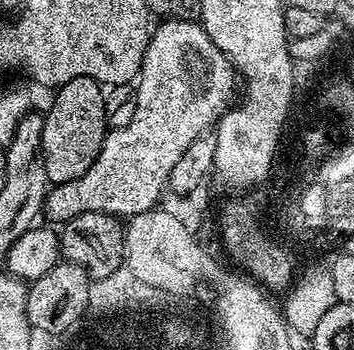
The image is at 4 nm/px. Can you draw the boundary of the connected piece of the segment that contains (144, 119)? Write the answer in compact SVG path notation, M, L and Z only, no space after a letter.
M164 18L159 21L160 24L151 29L148 37L148 45L146 46L146 54L144 55L144 61L140 67L140 74L135 81L134 87L138 94L138 110L134 110L134 118L130 118L130 123L127 126L121 128L113 128L104 137L104 145L100 147L100 152L96 155L95 162L90 166L90 170L86 170L86 174L82 174L82 178L74 178L70 182L62 182L55 185L49 191L46 201L46 216L49 216L52 220L57 222L63 222L70 218L78 218L78 214L86 214L87 212L107 212L109 216L117 218L131 218L138 214L142 214L143 211L150 211L155 209L161 202L160 195L165 194L166 189L169 187L168 179L170 178L171 171L178 163L178 158L182 157L182 154L189 149L190 144L198 139L200 136L211 133L218 121L223 118L224 113L232 107L234 103L234 97L238 92L238 73L235 68L232 67L232 61L228 59L226 54L222 54L222 50L218 50L218 46L214 46L214 42L210 42L210 34L206 34L204 25L197 22L195 19L191 20L173 20L171 18Z

